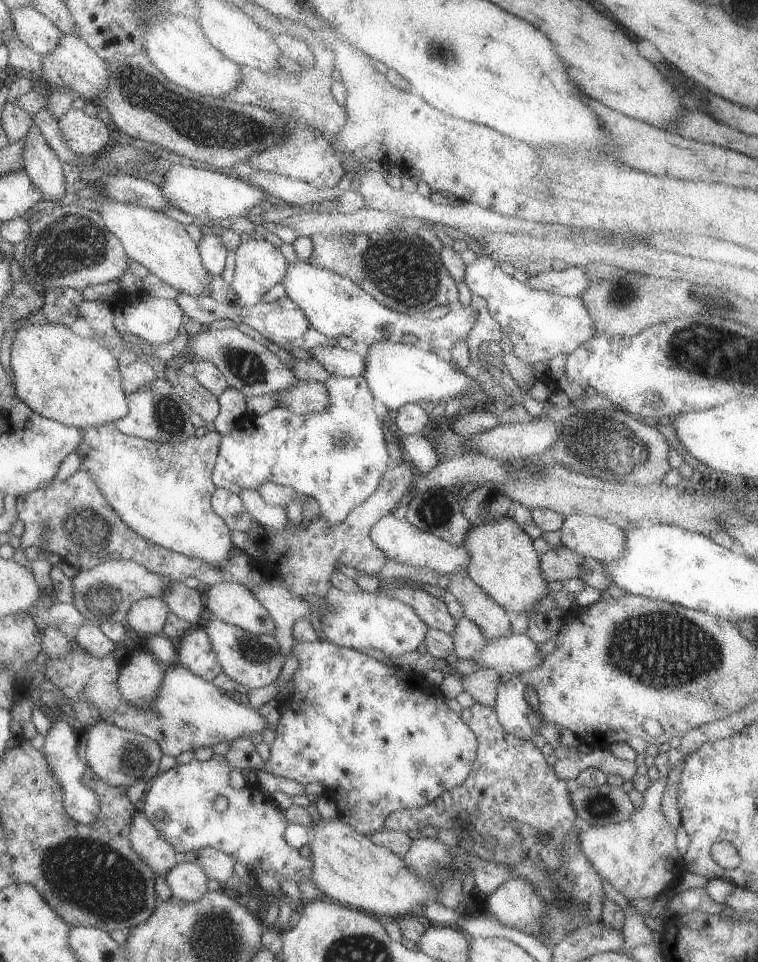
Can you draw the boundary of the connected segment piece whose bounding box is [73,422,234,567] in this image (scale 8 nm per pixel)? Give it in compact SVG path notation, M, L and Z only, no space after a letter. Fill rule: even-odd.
M112 422L79 430L81 438L73 452L81 460L79 466L87 470L100 495L109 502L108 506L115 508L117 516L135 536L149 544L193 556L216 567L226 563L231 554L230 550L234 547L229 542L229 528L210 507L210 496L215 489L210 476L222 437L217 431L206 432L200 437L189 437L181 442L166 443L117 432L117 427Z

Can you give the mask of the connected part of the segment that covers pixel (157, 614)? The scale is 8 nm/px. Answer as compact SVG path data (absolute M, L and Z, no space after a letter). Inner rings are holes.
M143 597L129 607L123 624L145 638L161 632L168 614L168 606L161 597Z

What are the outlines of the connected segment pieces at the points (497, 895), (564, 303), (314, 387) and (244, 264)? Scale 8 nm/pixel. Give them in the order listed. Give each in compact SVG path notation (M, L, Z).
M509 877L486 898L487 910L499 924L521 932L531 932L539 926L537 914L546 911L536 888L523 877Z
M485 255L476 257L465 266L463 280L470 294L481 296L485 300L489 316L512 342L513 356L529 356L525 358L529 360L527 364L543 362L545 358L553 358L555 355L565 356L596 335L592 318L585 312L579 296L562 297L528 287L524 281L517 281L513 275L504 273L499 263Z
M299 381L276 393L278 406L296 415L309 415L329 408L328 390L324 383Z
M249 238L248 241L240 243L233 254L234 271L230 287L235 291L233 302L237 305L254 305L259 301L261 295L274 284L279 283L285 274L287 261L283 254L264 238Z

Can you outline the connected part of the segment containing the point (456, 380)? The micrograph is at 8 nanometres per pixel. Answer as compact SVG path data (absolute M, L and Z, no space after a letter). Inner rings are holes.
M380 340L368 344L364 360L363 378L366 380L367 386L371 390L381 390L381 392L373 392L373 396L383 396L385 408L387 408L387 400L389 406L393 406L393 386L391 382L397 385L397 398L401 402L416 402L417 400L431 401L437 409L447 402L451 396L455 396L457 392L473 392L477 388L477 384L467 378L463 372L454 370L447 362L439 360L435 354L423 352L423 349L416 347L415 344L403 344L400 340L391 342L388 340ZM427 372L431 372L431 380L427 380Z

